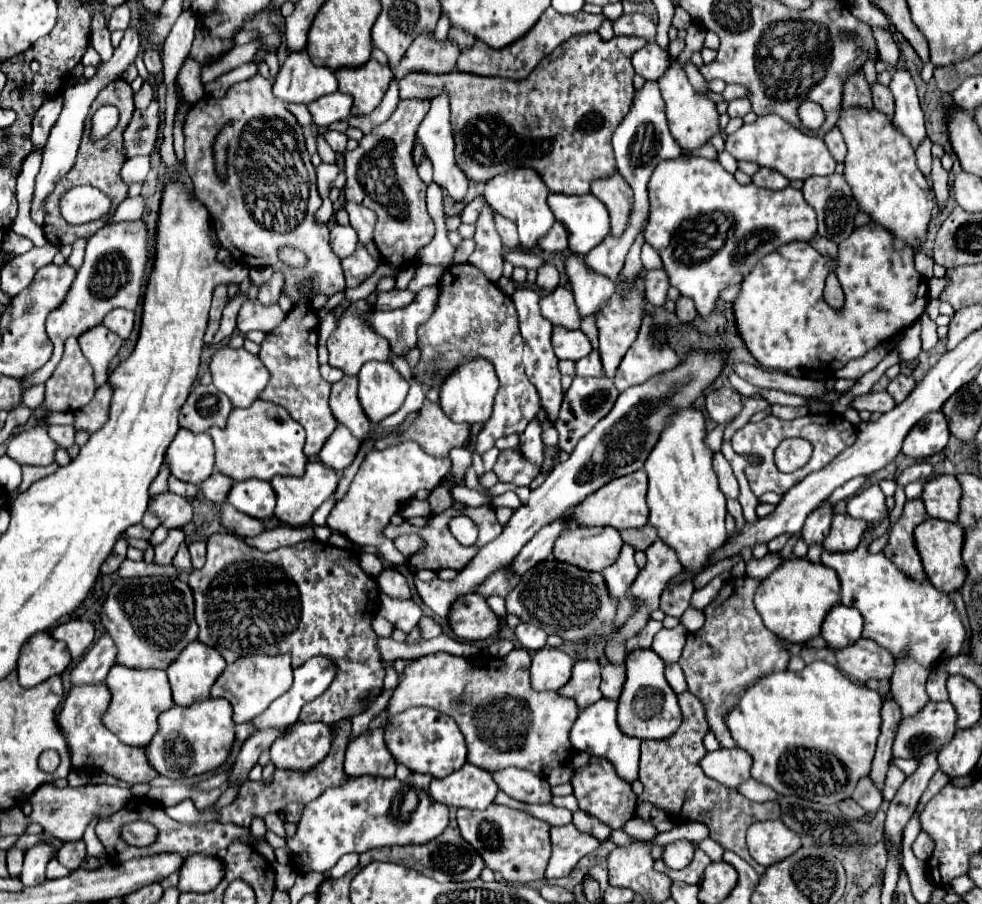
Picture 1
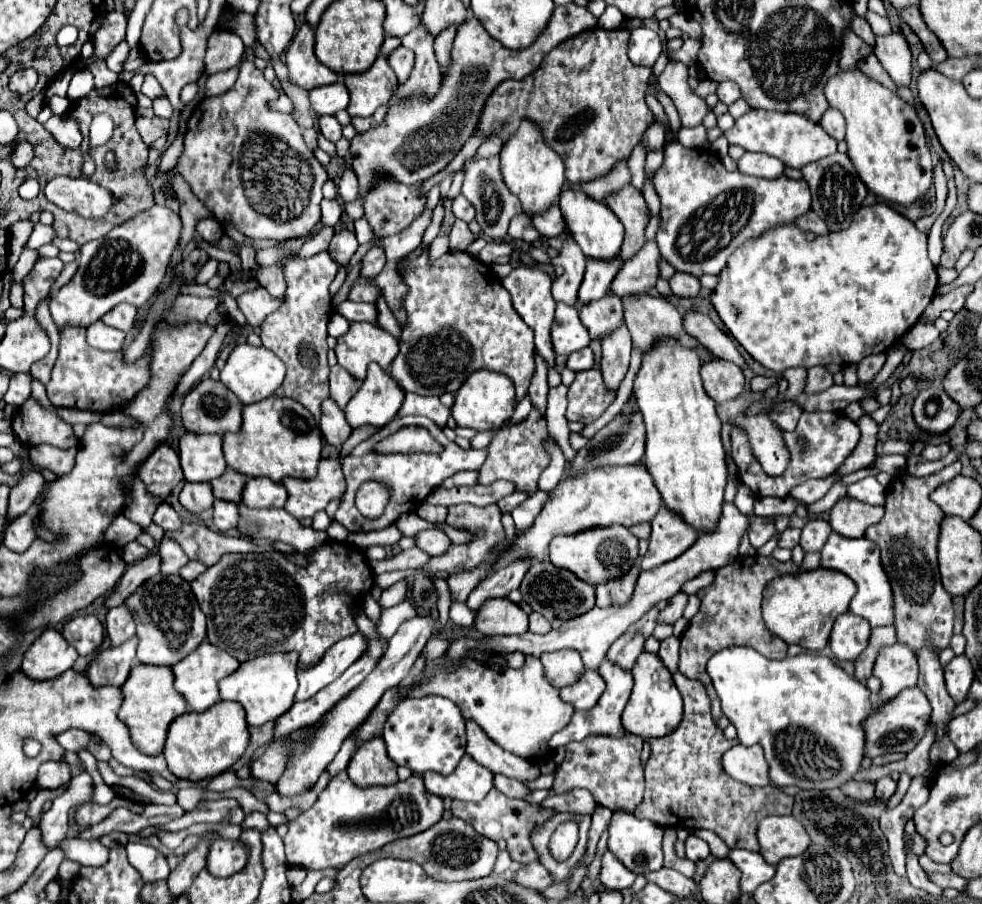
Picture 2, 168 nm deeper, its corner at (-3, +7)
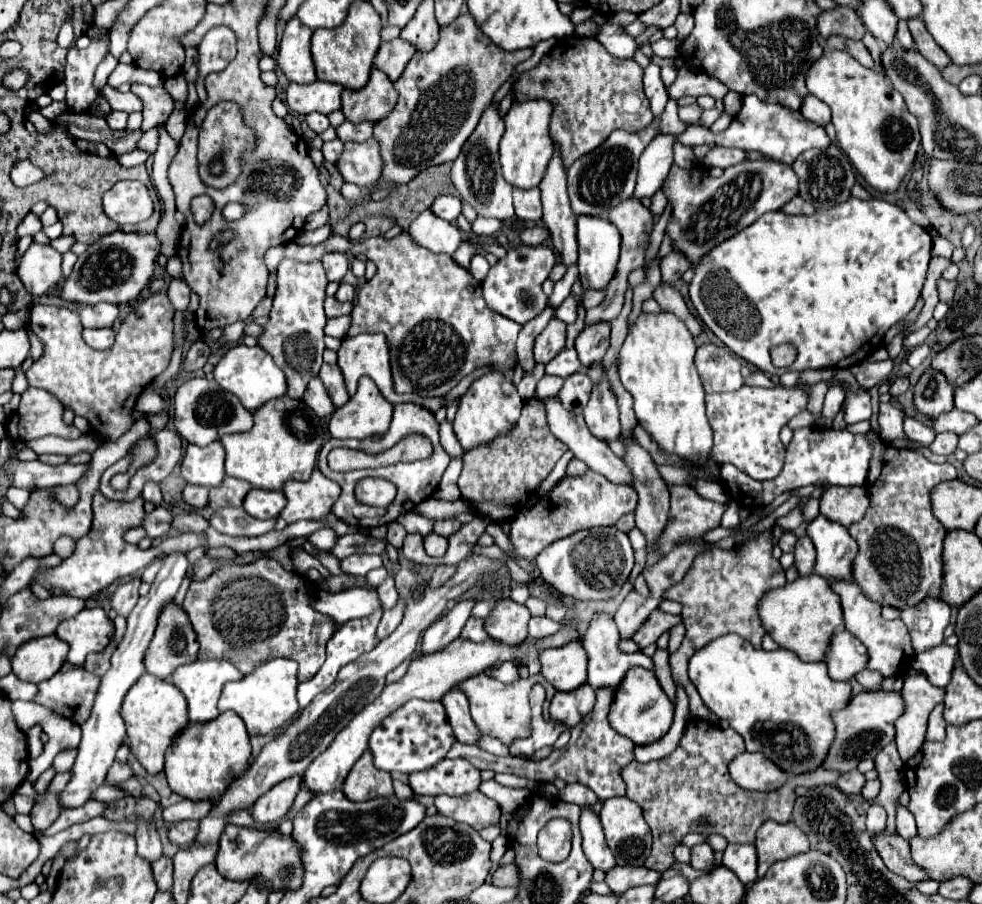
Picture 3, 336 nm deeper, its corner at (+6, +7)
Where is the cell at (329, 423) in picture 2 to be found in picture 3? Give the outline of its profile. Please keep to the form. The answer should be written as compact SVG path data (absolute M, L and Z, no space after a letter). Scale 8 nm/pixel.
M313 376L313 380L309 382L309 386L307 386L305 394L303 394L303 402L305 402L311 410L315 410L315 414L317 414L319 418L329 416L329 414L335 410L335 406L333 406L333 402L331 402L331 398L327 396L325 386L323 386L323 382L319 380L319 376Z

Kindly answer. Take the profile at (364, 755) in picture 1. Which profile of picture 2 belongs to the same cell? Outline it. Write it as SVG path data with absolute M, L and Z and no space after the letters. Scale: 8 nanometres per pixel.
M374 736L372 740L366 740L356 748L346 772L354 784L368 788L380 784L396 784L396 768L396 762L386 754L386 744L382 736Z

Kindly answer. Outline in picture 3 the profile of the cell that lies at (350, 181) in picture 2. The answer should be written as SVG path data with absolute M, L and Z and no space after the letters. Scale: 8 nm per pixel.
M335 138L335 140L331 140L331 142L325 142L323 148L321 148L321 152L323 152L325 160L329 160L329 162L335 164L337 158L341 156L341 152L343 152L343 142L341 142L339 138Z

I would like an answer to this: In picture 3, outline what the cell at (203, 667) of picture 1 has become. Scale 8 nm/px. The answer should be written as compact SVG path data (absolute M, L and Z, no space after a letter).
M195 660L191 664L185 664L181 668L175 670L173 674L173 684L183 692L183 696L187 698L187 704L189 704L189 718L191 722L199 722L199 724L205 724L205 722L211 722L219 716L219 710L217 710L217 700L221 696L221 690L227 682L231 680L241 680L243 674L227 660Z

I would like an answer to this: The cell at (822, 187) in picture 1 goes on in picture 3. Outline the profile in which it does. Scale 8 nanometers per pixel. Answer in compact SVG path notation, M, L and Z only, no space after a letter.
M831 144L829 148L823 148L823 150L803 152L791 164L791 168L795 170L795 174L799 178L799 196L803 200L811 202L817 210L829 210L851 196L851 188L855 184L855 168L849 162L847 154L843 154L843 150L835 144Z

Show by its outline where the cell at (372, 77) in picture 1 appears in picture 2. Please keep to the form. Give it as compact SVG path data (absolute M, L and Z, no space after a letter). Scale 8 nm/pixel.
M382 54L366 72L344 74L344 84L350 92L350 116L372 116L378 106L388 104L394 90L398 88L396 74Z

